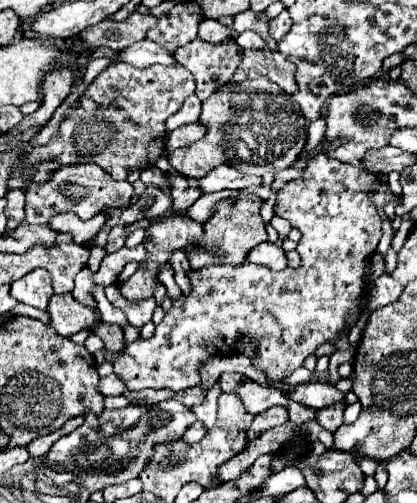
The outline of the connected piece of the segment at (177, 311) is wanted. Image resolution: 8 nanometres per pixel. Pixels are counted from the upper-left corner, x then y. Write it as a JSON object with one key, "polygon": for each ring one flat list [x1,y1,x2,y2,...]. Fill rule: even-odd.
{"polygon":[[327,156,313,158,299,180,289,182,279,190,275,206,275,214,285,218,303,234,297,244,303,266,285,268,283,272,271,272,269,268,255,264,225,264,191,270,187,274,191,292,173,300,171,310,157,324,157,330,151,338,137,338,113,362,115,374,123,380,127,390,137,392,145,388,167,388,179,392,197,386,199,362,229,352,243,352,251,358,255,368,265,370,271,380,281,382,287,374,299,368,309,354,315,354,317,346,337,338,345,328,347,312,355,306,361,306,363,302,365,260,377,250,381,238,381,216,377,214,377,208,371,204,371,200,367,200,367,188,371,188,371,184,375,184,375,180,371,180,363,168,355,168],[251,338,259,340,257,350,251,348]]}

